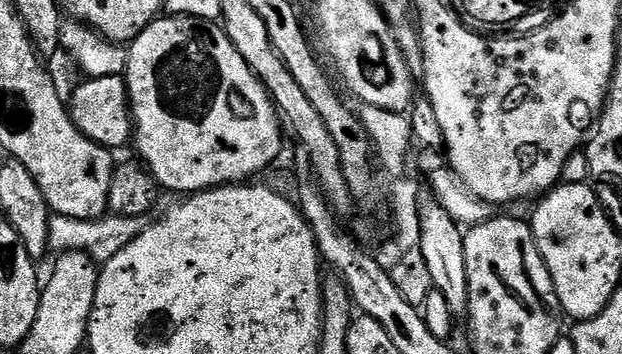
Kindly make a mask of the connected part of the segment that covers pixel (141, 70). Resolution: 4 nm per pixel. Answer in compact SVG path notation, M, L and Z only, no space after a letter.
M159 16L151 22L148 29L144 32L140 32L140 36L134 39L133 42L129 43L128 53L126 56L126 72L124 75L126 79L126 93L130 100L130 112L132 115L133 125L136 127L136 142L138 138L138 150L142 153L141 161L145 163L151 174L154 176L154 181L158 183L159 187L163 191L166 190L179 190L182 196L189 196L191 194L199 193L203 190L213 190L215 186L233 186L235 184L245 183L253 174L258 174L261 170L269 171L271 167L275 165L274 161L278 158L278 153L282 150L282 126L284 130L284 122L278 113L278 107L274 105L274 101L270 99L270 94L262 86L262 82L252 72L252 68L248 68L248 64L244 64L244 56L240 56L240 52L236 52L236 48L232 44L232 40L228 40L226 31L222 29L218 22L205 22L199 18L176 18L173 16Z

